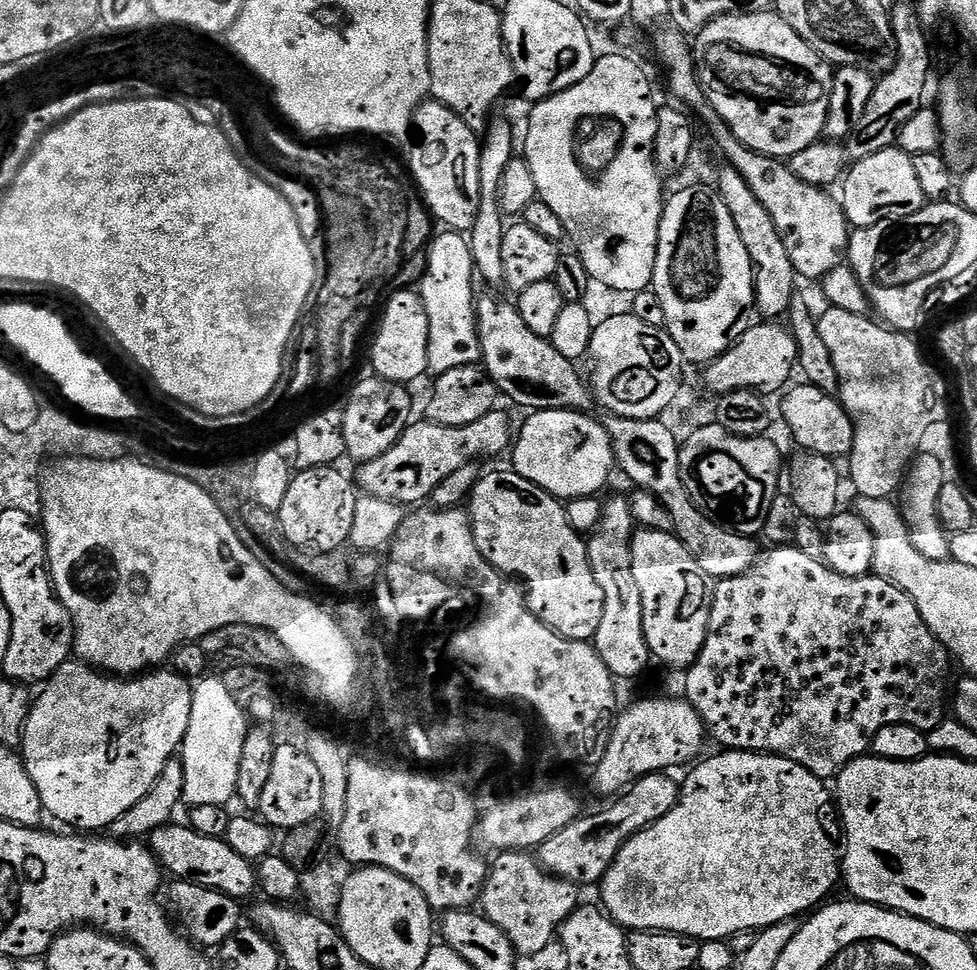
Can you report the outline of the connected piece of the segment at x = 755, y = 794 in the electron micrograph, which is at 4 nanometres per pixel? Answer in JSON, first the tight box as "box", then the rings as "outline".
{"box":[598,750,842,942],"outline":[[[720,750],[717,753],[717,756],[712,756],[709,760],[701,759],[691,769],[693,772],[682,780],[680,800],[674,806],[674,810],[670,810],[666,818],[654,822],[649,828],[644,828],[638,834],[634,834],[634,838],[627,840],[622,850],[618,850],[610,870],[606,870],[604,879],[598,885],[600,896],[604,899],[602,908],[621,928],[632,932],[675,932],[678,936],[693,936],[695,940],[701,942],[728,940],[739,932],[755,934],[760,929],[769,928],[783,920],[796,920],[811,913],[813,909],[827,901],[824,899],[831,894],[832,887],[841,879],[842,864],[838,859],[837,845],[836,848],[832,845],[832,840],[828,837],[823,822],[820,821],[820,815],[823,814],[828,800],[830,804],[829,785],[819,780],[814,774],[810,774],[810,770],[798,766],[798,762],[790,762],[781,756],[731,750]]]}

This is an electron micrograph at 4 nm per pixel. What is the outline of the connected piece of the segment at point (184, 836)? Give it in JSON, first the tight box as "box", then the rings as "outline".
{"box":[150,823,258,902],"outline":[[[178,823],[163,825],[150,835],[151,850],[167,875],[169,872],[176,880],[189,880],[241,902],[247,901],[247,896],[257,895],[258,868],[253,861],[230,850],[227,839],[206,838],[206,834],[198,834],[187,823]]]}

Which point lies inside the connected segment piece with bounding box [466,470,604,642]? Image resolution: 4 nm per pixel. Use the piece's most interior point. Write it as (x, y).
(522, 531)

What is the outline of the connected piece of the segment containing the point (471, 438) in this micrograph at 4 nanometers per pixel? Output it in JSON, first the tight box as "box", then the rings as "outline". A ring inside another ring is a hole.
{"box":[354,410,514,506],"outline":[[[503,410],[486,414],[486,418],[470,422],[470,426],[442,426],[427,418],[419,420],[408,425],[407,430],[398,438],[398,442],[394,442],[394,446],[390,446],[390,450],[386,450],[382,458],[374,458],[355,469],[357,472],[354,472],[354,480],[363,495],[388,500],[401,506],[423,505],[431,497],[434,486],[440,485],[445,478],[450,478],[454,470],[462,470],[462,466],[483,461],[483,456],[500,456],[504,451],[507,453],[514,440],[514,426],[512,428]]]}

